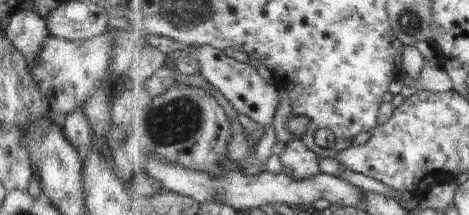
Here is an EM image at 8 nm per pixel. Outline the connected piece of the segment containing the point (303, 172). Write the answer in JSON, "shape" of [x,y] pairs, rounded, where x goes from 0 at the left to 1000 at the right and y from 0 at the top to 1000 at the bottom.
{"shape":[[[623,647],[603,670],[597,707],[601,791],[627,837],[663,833],[684,805],[674,726],[676,716],[661,698],[644,647]]]}

